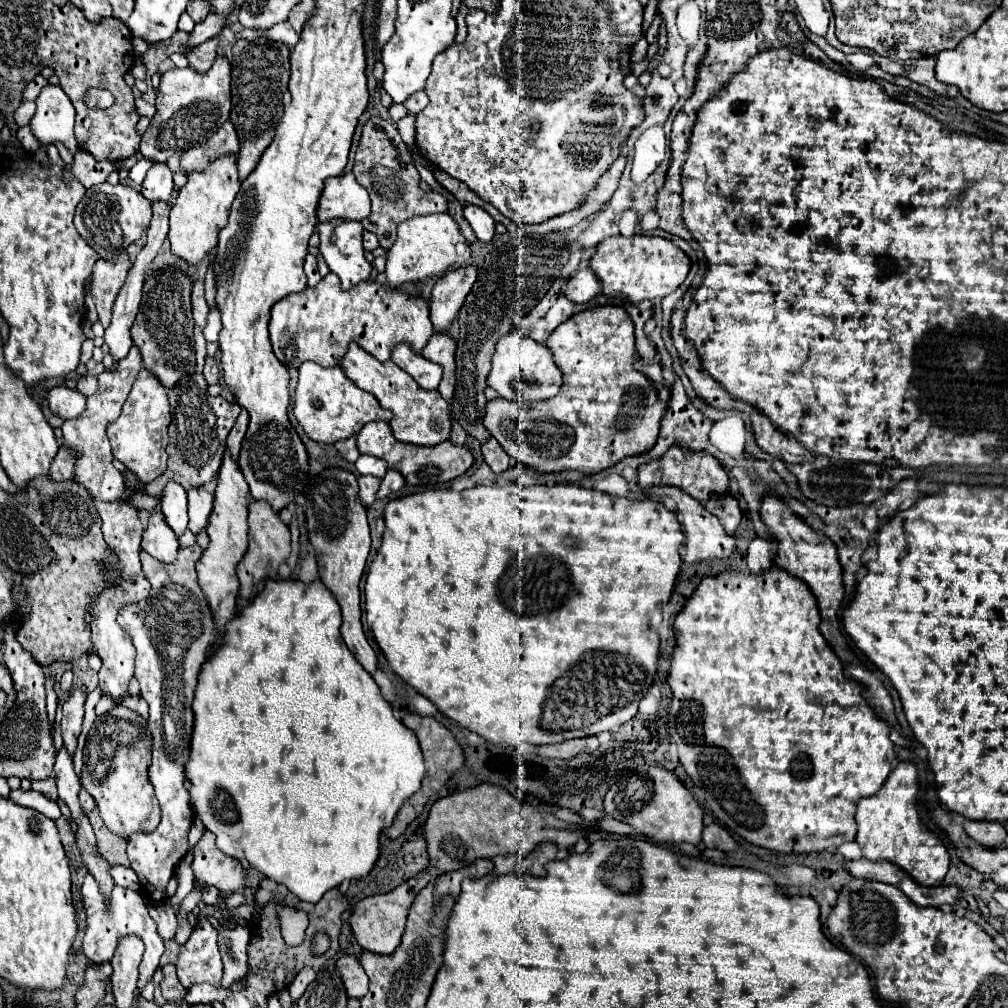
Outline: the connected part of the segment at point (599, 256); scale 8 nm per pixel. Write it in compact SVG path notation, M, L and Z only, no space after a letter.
M612 236L602 240L596 246L596 254L590 258L590 268L596 272L596 278L602 284L602 292L606 296L624 296L628 302L642 302L642 300L656 300L664 298L670 292L674 292L686 278L690 270L690 258L676 248L670 240L654 238L654 236Z

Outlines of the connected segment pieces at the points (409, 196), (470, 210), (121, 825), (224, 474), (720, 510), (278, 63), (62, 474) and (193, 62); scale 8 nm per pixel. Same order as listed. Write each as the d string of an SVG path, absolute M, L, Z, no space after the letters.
M370 118L364 124L362 140L360 140L358 150L356 150L356 166L352 170L356 172L356 178L368 190L370 200L372 200L372 212L370 212L370 216L366 216L362 220L362 224L366 230L370 230L378 236L380 246L386 250L394 244L396 228L400 222L404 222L412 216L448 210L448 202L442 194L436 194L432 190L424 192L418 186L420 176L412 164L412 158L406 150L406 144L402 142L398 130L382 118Z
M466 206L464 208L464 218L472 226L478 240L482 240L482 242L492 240L492 236L494 236L494 220L486 210L482 210L480 206Z
M122 704L96 716L84 746L82 788L94 796L106 826L122 838L132 836L132 832L152 832L160 822L160 806L148 780L150 760L152 740L148 740L148 722L142 716Z
M224 452L220 470L218 470L218 482L214 492L214 508L208 518L206 532L210 536L210 544L204 550L202 558L196 562L196 572L200 580L200 588L204 596L208 598L208 604L214 612L216 626L220 628L220 638L212 646L212 650L222 642L224 626L228 620L236 616L236 594L238 594L238 580L236 580L236 564L244 556L248 546L248 484L242 476L242 470L236 460L232 460L230 452Z
M728 494L726 496L712 496L704 504L704 508L708 512L712 512L720 520L722 528L726 530L726 534L734 534L736 532L740 520L742 520L742 512L738 508L738 502L732 496L728 496Z
M266 36L254 40L240 38L232 48L232 112L230 120L240 136L238 174L244 180L258 164L264 148L272 142L274 128L282 116L282 94L288 88L290 78L290 48L282 42L274 42Z
M60 446L58 454L54 456L54 460L50 464L48 476L52 480L56 480L56 482L60 482L60 480L76 480L76 474L74 474L76 458L78 458L78 452L76 450L66 448L66 446Z
M212 36L212 38L206 40L204 44L200 44L200 48L194 48L194 50L188 54L190 66L196 68L196 70L208 70L208 68L214 64L216 48L218 48L218 36Z

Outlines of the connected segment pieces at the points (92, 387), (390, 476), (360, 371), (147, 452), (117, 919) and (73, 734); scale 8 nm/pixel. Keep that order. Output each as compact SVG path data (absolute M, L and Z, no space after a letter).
M86 374L84 378L80 378L80 380L78 380L76 388L78 388L84 396L92 396L92 394L96 392L96 388L98 388L98 380L96 380L96 376L94 376L94 374Z
M388 470L386 476L384 476L384 480L382 480L382 484L380 484L378 498L386 498L388 494L398 492L402 486L404 486L404 476L398 470Z
M350 342L346 354L340 360L340 368L346 374L346 378L356 380L358 388L374 394L382 408L392 410L392 432L394 438L408 444L420 444L420 446L434 446L448 438L450 434L450 412L448 402L444 402L442 396L438 396L436 390L424 390L420 388L410 374L400 370L392 360L378 362L372 354L362 350L356 342Z
M142 368L122 408L122 414L106 428L114 458L118 458L142 482L152 482L156 476L160 476L160 472L164 472L164 464L168 458L168 454L164 452L164 444L168 444L168 420L170 408L166 388L152 372Z
M86 874L80 892L82 892L84 910L86 910L86 934L84 934L84 940L82 940L84 954L94 964L108 962L112 958L112 952L116 950L116 944L118 944L118 940L122 936L126 936L126 934L138 934L144 940L144 944L146 944L146 952L144 952L144 958L140 962L140 980L138 980L138 988L142 990L144 984L148 982L148 978L154 976L154 972L158 968L158 962L160 962L160 956L164 952L164 942L158 936L158 932L156 932L156 924L150 918L148 906L144 904L142 896L136 890L114 886L112 896L110 896L110 906L106 906L104 898L98 892L98 884L96 884L96 880L90 874Z
M72 688L68 698L64 700L62 736L64 736L64 746L70 754L74 754L76 738L80 736L80 728L82 728L82 720L84 720L84 702L86 702L86 692L80 688Z

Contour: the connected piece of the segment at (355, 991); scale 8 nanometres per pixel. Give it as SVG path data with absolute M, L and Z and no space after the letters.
M342 956L336 962L336 968L340 972L340 978L344 982L348 998L360 998L368 992L368 976L360 968L360 962L356 956Z

